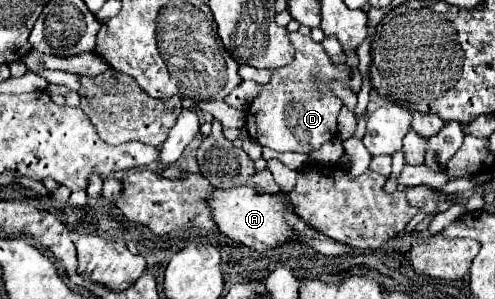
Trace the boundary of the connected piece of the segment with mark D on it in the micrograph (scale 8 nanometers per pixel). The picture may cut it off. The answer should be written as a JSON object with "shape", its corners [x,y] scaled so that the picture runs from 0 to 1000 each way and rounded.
{"shape":[[[594,104],[582,110],[582,130],[598,164],[594,204],[545,237],[541,278],[525,284],[525,311],[497,371],[497,425],[513,472],[554,505],[626,512],[679,458],[679,391],[691,365],[691,331],[671,304],[671,278],[687,271],[707,291],[711,258],[683,231],[655,157],[630,137],[626,117]]]}

